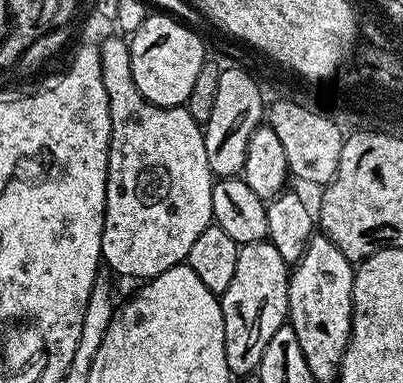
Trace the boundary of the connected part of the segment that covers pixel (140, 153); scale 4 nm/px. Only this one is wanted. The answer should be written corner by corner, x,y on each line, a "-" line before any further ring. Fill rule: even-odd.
114,35
99,44
103,87
107,90
107,102
111,110
107,202
101,259
118,277
134,276
137,282
144,282
163,274
163,270
171,270
176,264
188,261
195,238
199,238
199,234
203,234
203,230
207,230
213,223
211,194
215,177
207,162
207,146
202,125
197,123
185,106
164,108
147,102
147,98
139,94
139,86
135,86
135,78
131,74
129,40

